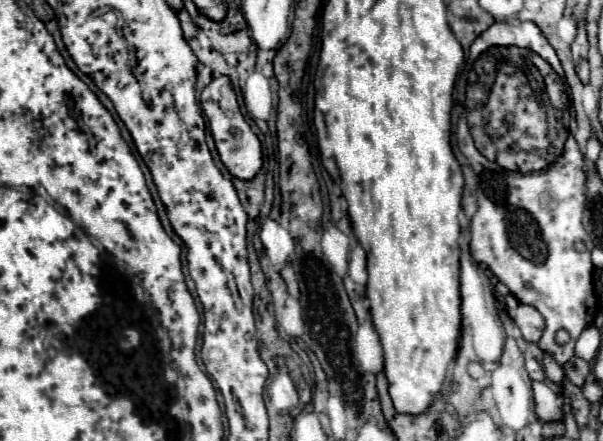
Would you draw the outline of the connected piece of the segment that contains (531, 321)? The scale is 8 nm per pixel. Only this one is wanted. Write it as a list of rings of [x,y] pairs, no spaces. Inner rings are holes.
[[[520,303],[516,307],[516,311],[514,311],[514,321],[520,327],[520,331],[522,331],[522,335],[524,335],[526,341],[538,343],[538,339],[542,337],[544,327],[546,327],[546,323],[544,323],[542,315],[534,307]]]

